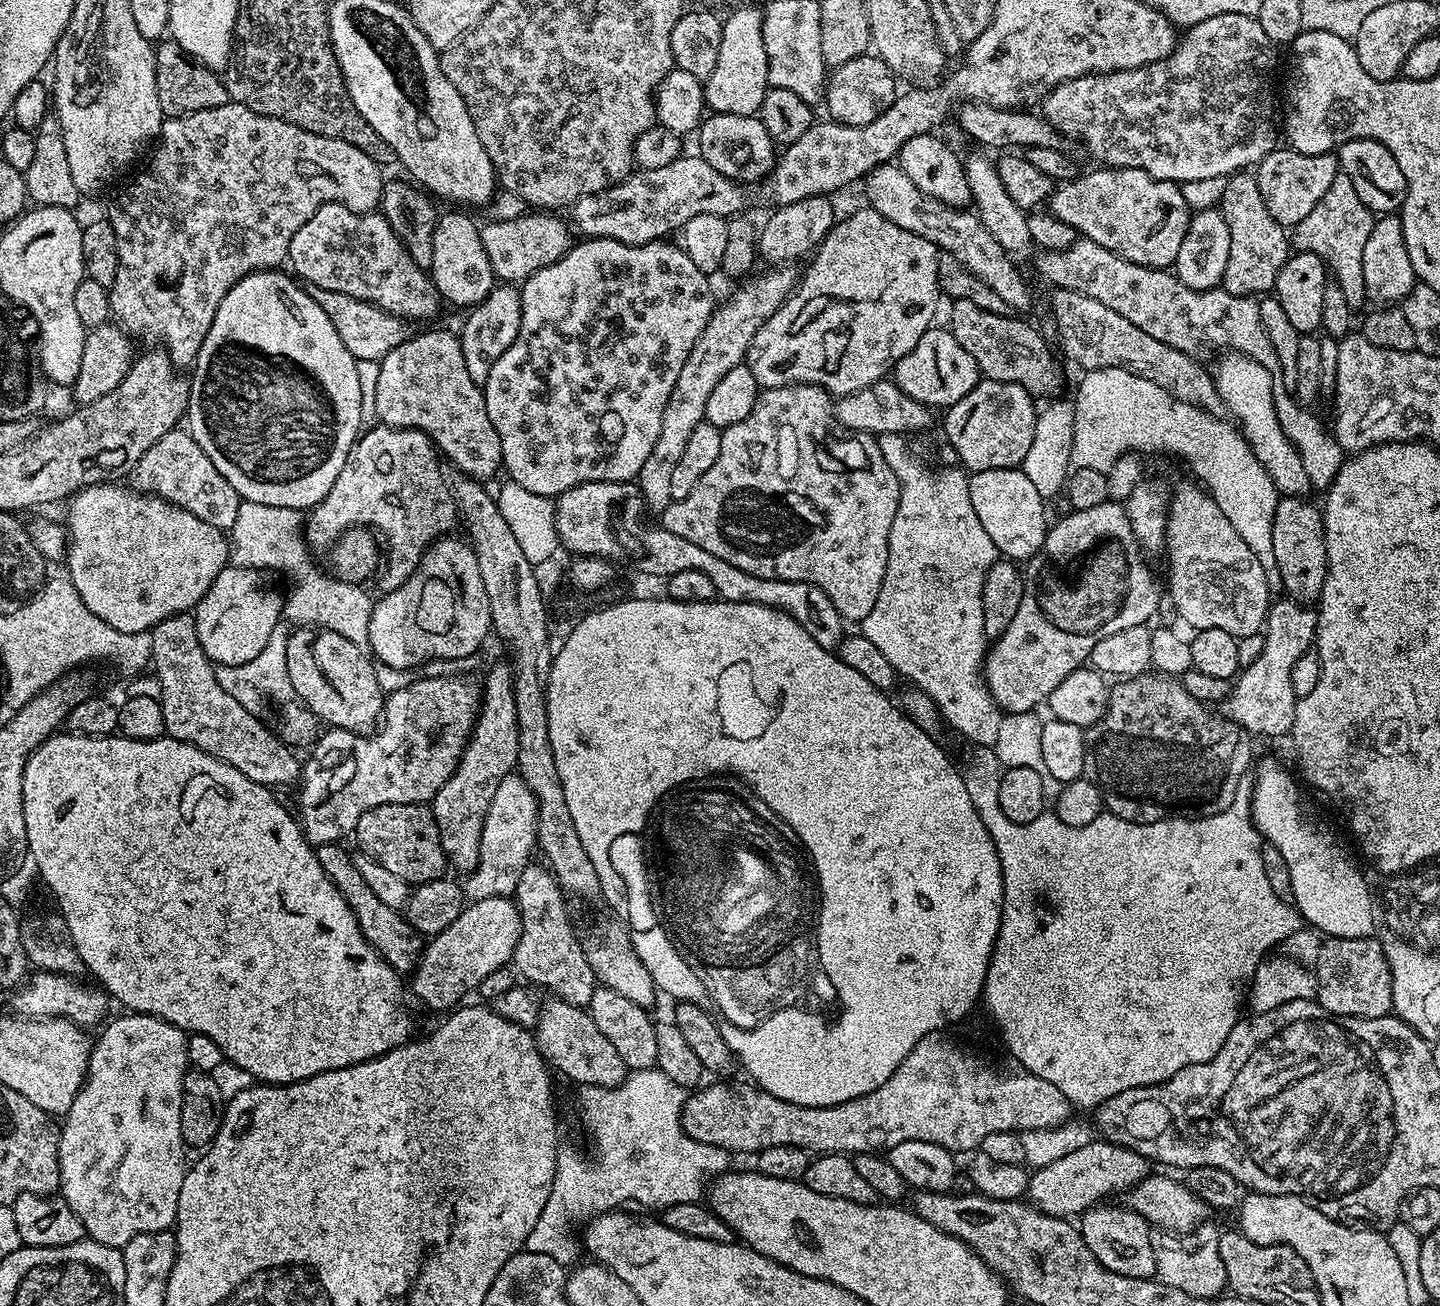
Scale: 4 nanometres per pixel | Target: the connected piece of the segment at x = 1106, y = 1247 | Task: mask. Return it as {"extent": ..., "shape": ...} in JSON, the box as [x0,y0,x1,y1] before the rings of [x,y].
{"extent":[1082,1206,1158,1280],"shape":[[[1093,1206],[1083,1213],[1082,1231],[1086,1246],[1094,1254],[1094,1258],[1098,1258],[1098,1262],[1102,1262],[1102,1266],[1106,1266],[1108,1270],[1114,1270],[1114,1274],[1122,1274],[1126,1278],[1142,1278],[1150,1280],[1156,1276],[1156,1254],[1158,1251],[1157,1245],[1154,1243],[1154,1236],[1150,1231],[1148,1221],[1141,1218],[1137,1212],[1132,1211],[1127,1206],[1121,1208],[1100,1208],[1104,1206]]]}

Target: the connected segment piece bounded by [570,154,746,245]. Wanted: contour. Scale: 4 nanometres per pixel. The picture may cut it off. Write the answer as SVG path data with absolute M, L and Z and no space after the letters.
M681 155L667 166L655 170L639 169L615 186L597 195L584 196L571 207L573 225L588 238L622 241L623 244L651 244L699 214L718 214L725 218L741 213L746 202L743 187L719 174L699 155Z

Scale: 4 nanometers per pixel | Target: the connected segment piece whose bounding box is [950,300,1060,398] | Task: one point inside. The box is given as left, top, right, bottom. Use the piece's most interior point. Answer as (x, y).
(1007, 350)

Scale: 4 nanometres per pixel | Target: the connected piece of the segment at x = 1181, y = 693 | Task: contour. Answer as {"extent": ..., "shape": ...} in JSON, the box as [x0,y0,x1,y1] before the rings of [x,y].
{"extent":[1084,674,1237,824],"shape":[[[1159,674],[1130,676],[1111,685],[1108,713],[1084,734],[1086,742],[1086,778],[1098,786],[1105,809],[1111,815],[1135,824],[1153,824],[1178,816],[1196,818],[1200,792],[1208,788],[1208,780],[1220,780],[1232,748],[1236,748],[1237,724],[1211,716],[1205,705],[1186,694],[1179,679]]]}

